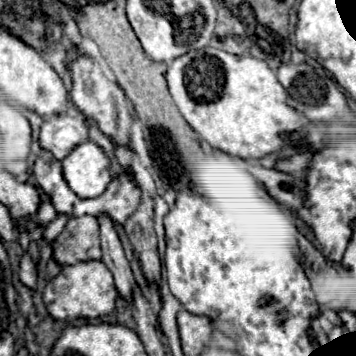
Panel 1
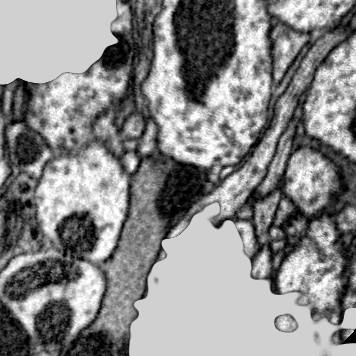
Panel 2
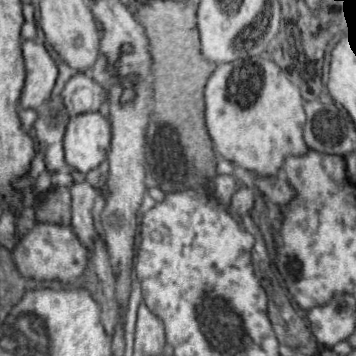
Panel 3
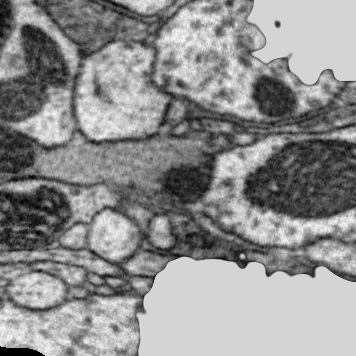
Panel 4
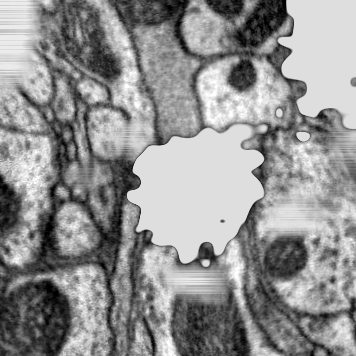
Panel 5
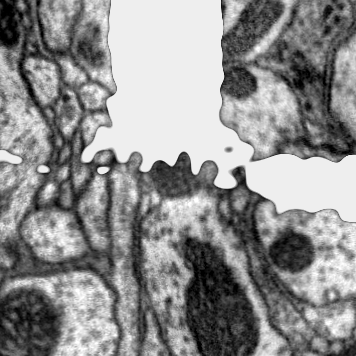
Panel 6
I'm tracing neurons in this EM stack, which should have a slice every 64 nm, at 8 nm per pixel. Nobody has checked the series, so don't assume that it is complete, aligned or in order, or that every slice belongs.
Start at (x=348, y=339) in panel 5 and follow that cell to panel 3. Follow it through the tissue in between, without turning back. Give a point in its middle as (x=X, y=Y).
(x=336, y=324)

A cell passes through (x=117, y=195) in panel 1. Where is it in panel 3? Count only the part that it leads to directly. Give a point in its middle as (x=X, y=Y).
(x=62, y=179)

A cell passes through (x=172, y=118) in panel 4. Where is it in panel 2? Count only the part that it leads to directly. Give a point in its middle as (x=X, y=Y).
(x=104, y=130)

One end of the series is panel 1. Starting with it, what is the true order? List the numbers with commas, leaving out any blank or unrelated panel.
1, 3, 2, 6, 5, 4

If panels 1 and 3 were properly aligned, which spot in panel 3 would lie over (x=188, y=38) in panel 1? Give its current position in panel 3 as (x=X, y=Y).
(x=246, y=42)

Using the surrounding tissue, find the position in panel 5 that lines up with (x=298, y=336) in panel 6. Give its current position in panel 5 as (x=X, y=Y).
(x=296, y=349)

